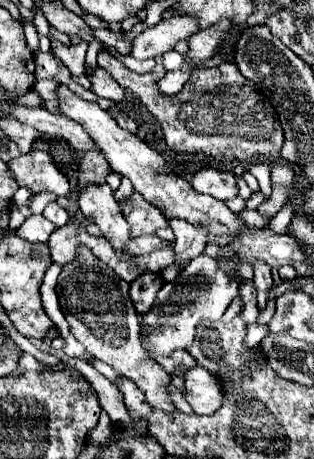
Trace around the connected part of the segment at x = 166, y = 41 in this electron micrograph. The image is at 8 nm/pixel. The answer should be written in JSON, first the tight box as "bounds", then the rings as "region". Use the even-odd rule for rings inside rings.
{"bounds":[131,17,197,59],"region":[[[171,17],[159,21],[135,37],[131,57],[149,59],[163,55],[171,51],[177,41],[189,39],[193,33],[197,33],[197,21],[193,21],[193,17]]]}

